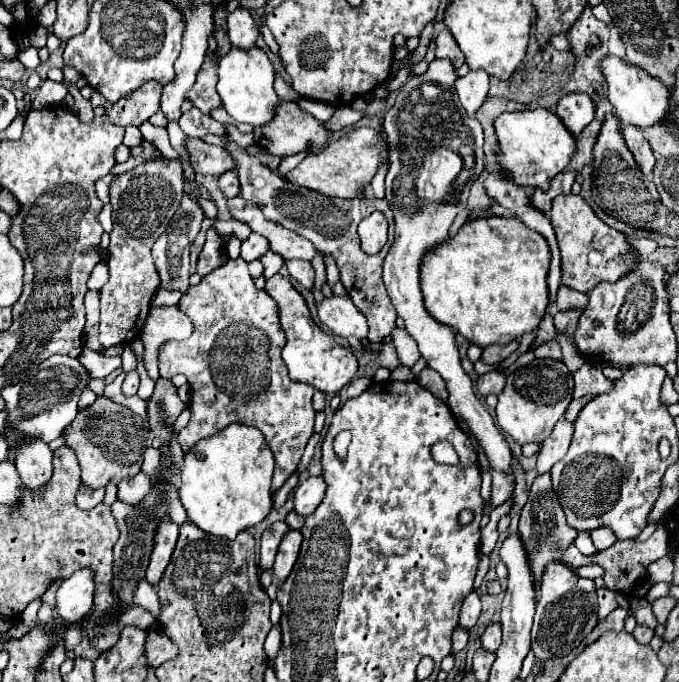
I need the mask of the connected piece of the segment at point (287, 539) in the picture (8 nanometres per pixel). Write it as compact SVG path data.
M288 531L284 535L284 539L282 539L280 547L278 547L278 555L276 555L274 567L272 567L272 573L280 581L284 581L290 575L290 571L292 571L296 559L298 559L300 545L302 545L302 533L300 531Z

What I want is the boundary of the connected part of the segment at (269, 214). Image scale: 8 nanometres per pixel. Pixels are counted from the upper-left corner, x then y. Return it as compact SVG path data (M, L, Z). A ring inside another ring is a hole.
M228 141L226 147L232 153L232 157L236 159L236 171L240 175L240 187L242 187L240 195L244 199L256 203L266 219L280 223L282 227L286 227L290 231L296 231L298 235L312 241L320 253L328 253L334 257L338 269L340 269L340 281L348 289L354 305L368 319L368 327L370 327L368 341L376 343L376 341L382 341L386 335L390 335L394 325L396 325L398 315L396 315L394 305L390 303L390 297L388 297L386 287L382 283L382 263L384 263L384 257L386 257L386 253L394 241L395 231L393 212L388 201L386 199L374 199L374 197L356 197L356 199L326 197L322 193L298 187L298 185L290 183L288 179L280 177L278 173L270 171L256 157L248 155L242 147L238 147L234 141ZM376 209L380 209L386 215L389 225L388 243L384 245L384 249L380 253L366 255L360 249L360 237L356 233L356 227L364 217L368 217Z

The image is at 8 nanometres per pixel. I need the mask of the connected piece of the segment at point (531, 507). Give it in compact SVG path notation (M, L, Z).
M538 475L530 487L530 495L528 501L520 513L520 537L524 541L524 547L528 549L528 557L532 561L532 571L536 577L536 583L540 583L540 573L544 571L544 565L548 565L548 561L560 561L560 549L566 549L578 535L576 529L568 527L564 511L552 491L552 483L550 483L550 475Z

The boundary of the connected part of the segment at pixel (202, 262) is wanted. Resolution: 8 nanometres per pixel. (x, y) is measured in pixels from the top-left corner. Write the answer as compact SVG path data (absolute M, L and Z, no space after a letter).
M214 227L208 229L206 233L206 243L204 243L204 249L198 257L198 265L196 265L196 273L200 277L208 275L212 269L216 269L216 265L222 265L224 261L228 259L228 253L226 253L226 243L220 239L218 231Z

